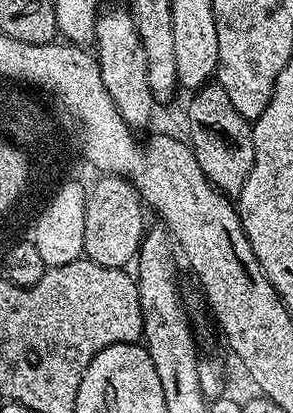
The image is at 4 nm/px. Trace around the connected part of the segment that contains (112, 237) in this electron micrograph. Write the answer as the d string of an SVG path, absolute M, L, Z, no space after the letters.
M103 175L95 186L90 186L85 207L85 247L86 260L101 263L101 267L121 269L138 258L139 244L143 241L143 209L145 202L126 177Z

